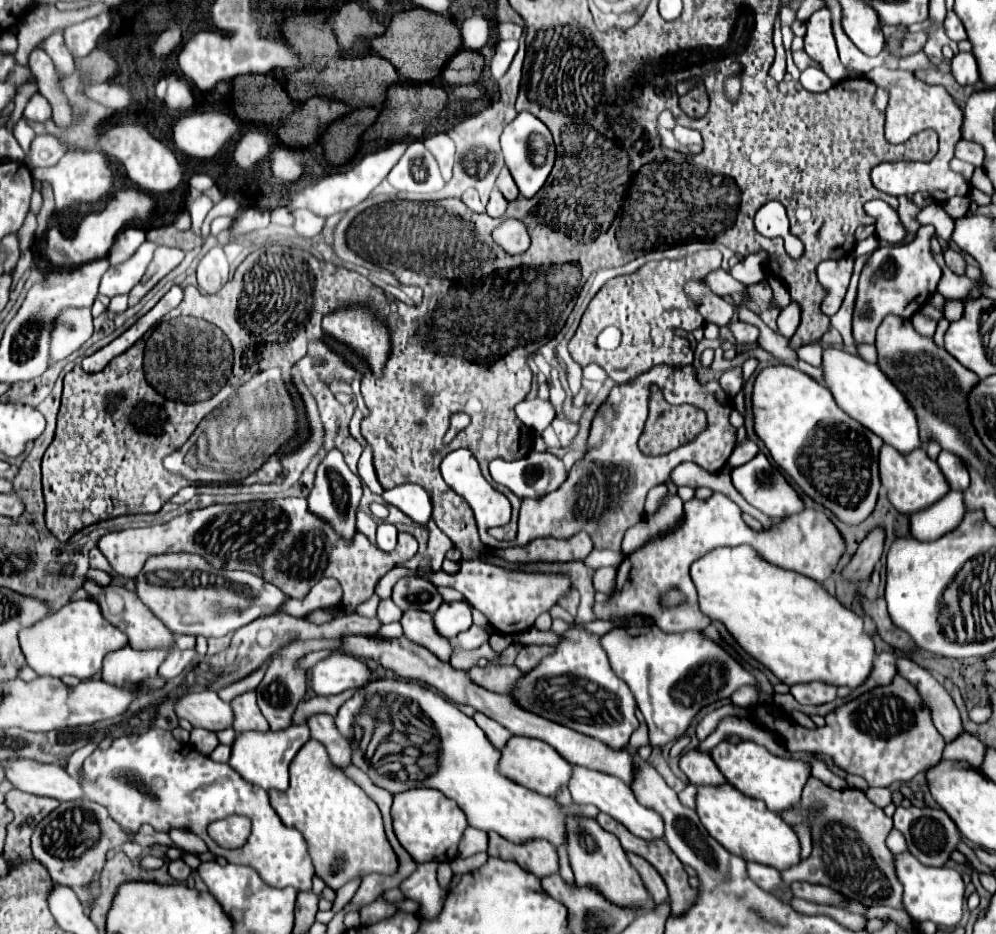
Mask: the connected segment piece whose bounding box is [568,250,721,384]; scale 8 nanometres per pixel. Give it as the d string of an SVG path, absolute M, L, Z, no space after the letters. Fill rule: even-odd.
M699 250L683 260L653 260L639 268L631 276L619 276L609 280L601 292L597 292L585 310L581 324L568 344L570 354L581 366L597 362L611 380L617 384L629 382L635 376L647 372L655 364L683 366L693 362L693 350L689 340L675 336L675 328L693 332L703 326L705 320L697 312L697 306L683 294L687 280L703 280L707 272L721 266L719 250ZM607 326L617 326L623 332L623 342L617 350L605 352L597 348L595 340Z

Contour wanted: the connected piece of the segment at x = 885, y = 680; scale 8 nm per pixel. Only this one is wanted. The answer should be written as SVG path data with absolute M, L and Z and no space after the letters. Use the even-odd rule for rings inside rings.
M881 652L881 654L877 654L877 658L873 662L873 670L871 670L869 678L865 680L865 684L889 684L895 674L897 674L895 654Z

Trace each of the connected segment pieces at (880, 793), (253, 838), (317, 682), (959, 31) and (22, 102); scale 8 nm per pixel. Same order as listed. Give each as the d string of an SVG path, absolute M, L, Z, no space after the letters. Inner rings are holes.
M869 788L869 800L879 808L885 808L891 804L891 792L887 788Z
M149 730L139 736L137 734L121 736L121 738L113 740L113 744L107 750L97 748L83 762L79 784L83 788L83 794L89 800L105 806L109 810L109 816L125 830L137 832L139 826L143 826L143 824L151 824L155 830L165 830L165 832L171 828L189 830L189 832L197 834L199 838L203 838L203 842L209 846L209 852L213 852L215 856L223 856L231 864L241 864L241 866L245 864L245 866L251 866L253 870L257 870L257 874L261 876L261 880L267 886L275 886L275 888L293 886L295 890L311 890L311 878L313 878L315 870L313 870L313 864L307 854L307 844L297 830L287 828L279 820L277 812L269 804L267 792L261 790L259 786L245 782L229 764L213 762L209 756L203 756L201 752L197 752L191 744L177 742L169 730ZM231 814L249 816L253 822L249 840L245 842L243 848L237 848L237 850L225 850L225 848L217 846L207 834L207 826L211 822L227 818Z
M331 654L313 668L311 688L315 694L341 694L345 690L361 688L371 676L373 670L351 654Z
M949 10L949 12L947 12L945 22L943 22L943 28L945 28L945 34L947 34L951 40L955 40L955 42L959 42L959 40L965 40L965 38L967 38L963 24L961 24L959 16L957 16L953 10Z
M21 86L18 89L17 96L14 99L14 110L11 114L11 120L7 122L7 128L9 130L13 130L13 126L15 126L15 122L18 122L23 117L24 108L29 100L29 98L33 94L21 94Z

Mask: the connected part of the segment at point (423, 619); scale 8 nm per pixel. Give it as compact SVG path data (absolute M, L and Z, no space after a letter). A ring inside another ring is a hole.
M407 610L407 612L403 612L401 624L403 624L403 632L409 640L425 646L439 660L449 662L449 658L453 654L453 644L451 644L451 640L441 638L441 634L437 634L437 630L433 626L433 614L421 612L421 610Z

